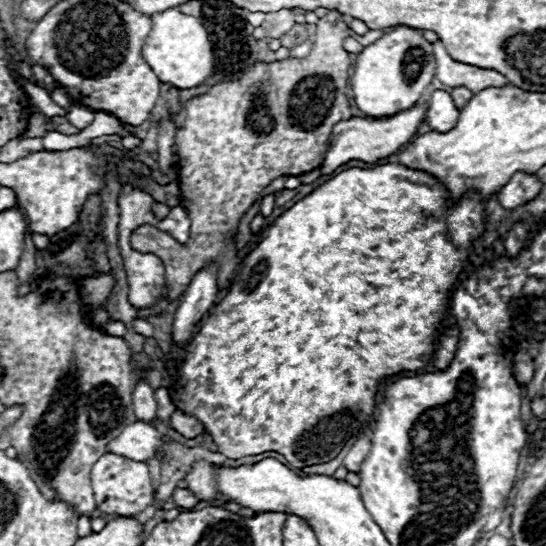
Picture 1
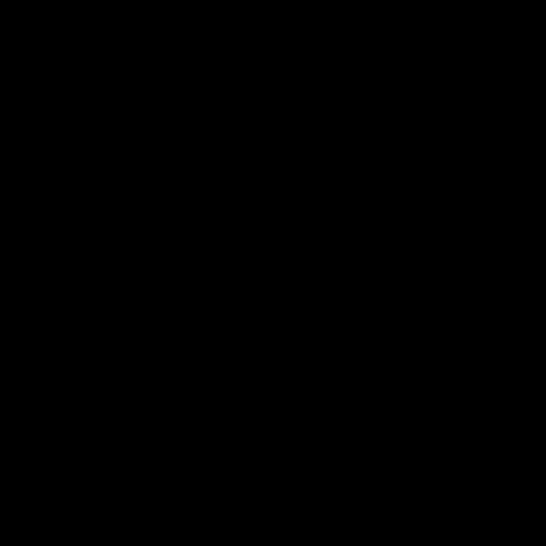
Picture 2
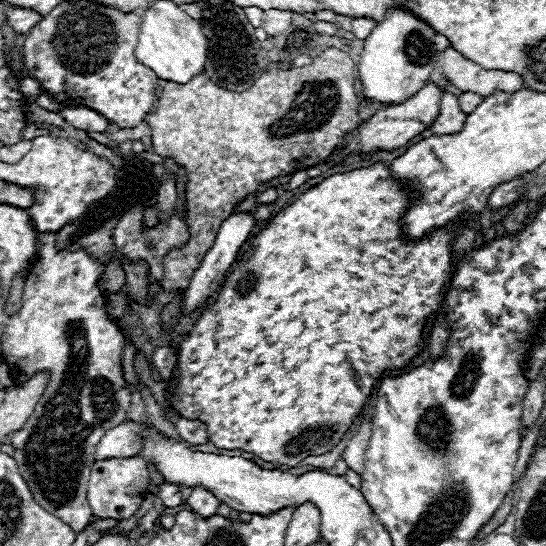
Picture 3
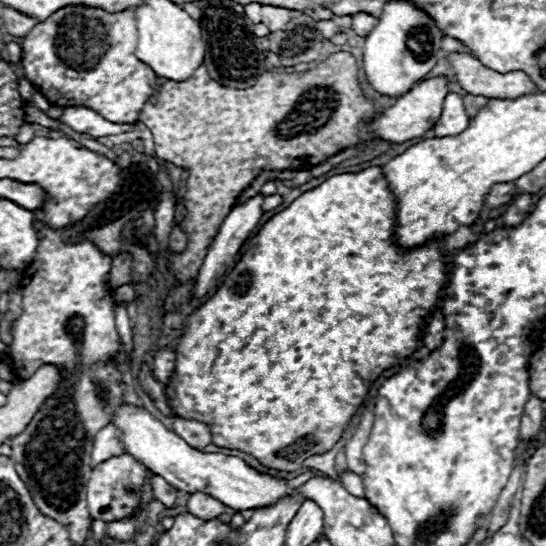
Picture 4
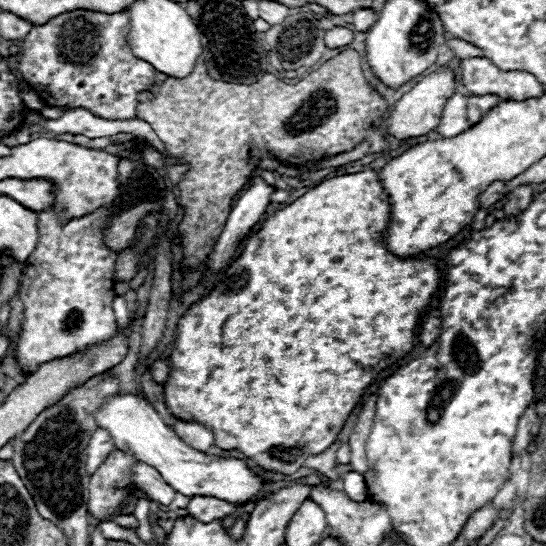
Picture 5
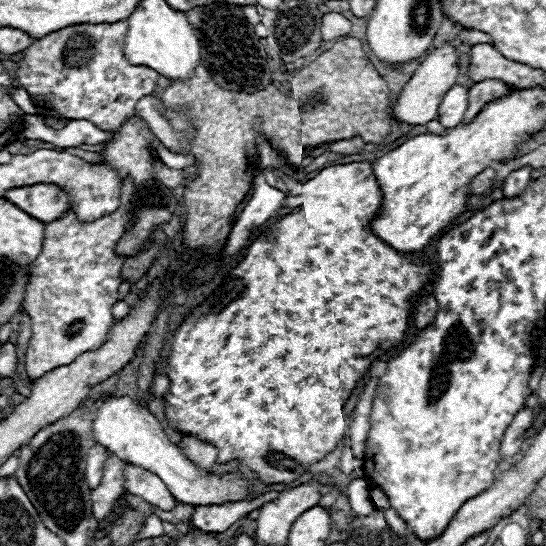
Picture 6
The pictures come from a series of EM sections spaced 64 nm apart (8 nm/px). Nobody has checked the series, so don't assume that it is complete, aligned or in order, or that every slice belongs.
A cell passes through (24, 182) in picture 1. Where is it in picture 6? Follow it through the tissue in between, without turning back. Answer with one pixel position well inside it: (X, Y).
(95, 188)

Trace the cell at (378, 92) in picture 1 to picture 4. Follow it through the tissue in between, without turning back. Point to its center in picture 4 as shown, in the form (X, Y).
(406, 44)

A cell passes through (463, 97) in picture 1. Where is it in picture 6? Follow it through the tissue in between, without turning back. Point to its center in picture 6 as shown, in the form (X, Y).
(482, 93)

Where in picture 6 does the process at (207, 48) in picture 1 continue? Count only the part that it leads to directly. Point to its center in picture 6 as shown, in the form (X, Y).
(161, 38)

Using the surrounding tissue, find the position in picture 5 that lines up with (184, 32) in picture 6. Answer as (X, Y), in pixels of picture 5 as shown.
(181, 22)

